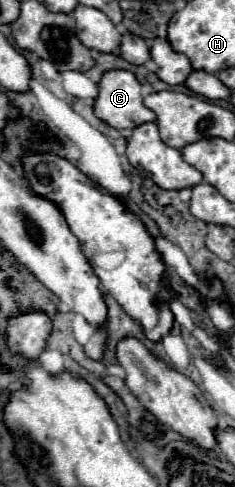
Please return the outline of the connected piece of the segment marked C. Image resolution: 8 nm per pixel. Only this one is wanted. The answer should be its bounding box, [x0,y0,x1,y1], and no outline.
[95,70,155,130]

